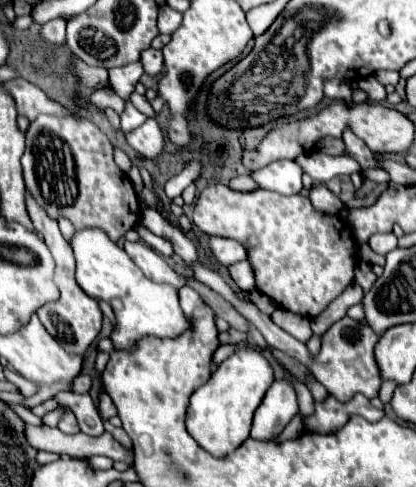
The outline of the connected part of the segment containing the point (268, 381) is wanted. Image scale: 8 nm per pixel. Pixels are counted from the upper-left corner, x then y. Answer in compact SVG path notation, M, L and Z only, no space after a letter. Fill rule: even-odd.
M237 350L211 374L209 382L191 394L187 408L187 430L213 456L227 456L249 438L253 412L273 384L273 370L259 350Z

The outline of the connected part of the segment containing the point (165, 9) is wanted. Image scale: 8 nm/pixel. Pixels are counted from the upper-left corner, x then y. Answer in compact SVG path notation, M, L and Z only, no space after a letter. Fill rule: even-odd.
M161 6L157 16L157 27L179 27L181 25L181 14L171 10L169 6Z

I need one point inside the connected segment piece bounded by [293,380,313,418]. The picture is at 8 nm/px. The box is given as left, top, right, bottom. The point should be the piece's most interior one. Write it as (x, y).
(304, 396)

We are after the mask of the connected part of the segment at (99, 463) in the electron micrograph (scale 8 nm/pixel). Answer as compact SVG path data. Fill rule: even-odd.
M91 456L91 458L85 458L85 460L95 470L109 470L109 468L113 468L113 460L107 458L107 456Z

